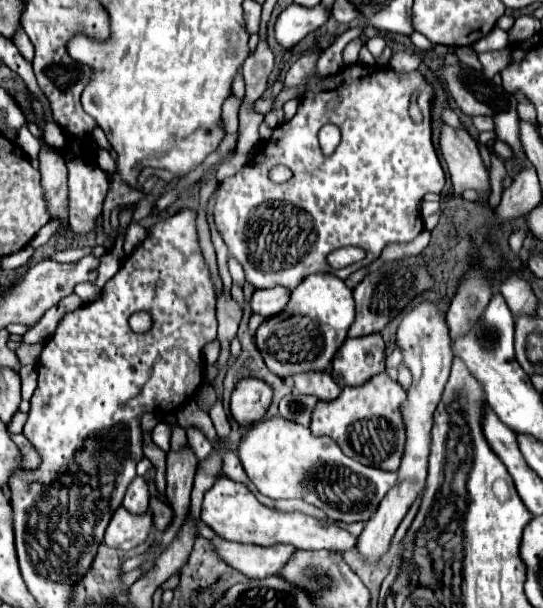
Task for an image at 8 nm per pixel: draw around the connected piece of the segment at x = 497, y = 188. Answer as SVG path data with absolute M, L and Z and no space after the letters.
M492 155L492 165L490 170L490 186L492 193L490 193L490 207L496 209L501 201L501 195L503 192L502 177L506 175L505 166L502 165L500 159L496 159L496 155Z

